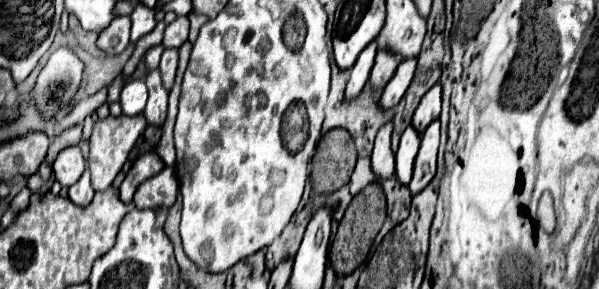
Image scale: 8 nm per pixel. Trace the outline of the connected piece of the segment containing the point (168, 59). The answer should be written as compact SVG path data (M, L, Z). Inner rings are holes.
M166 48L160 60L160 76L162 76L162 84L164 88L170 92L174 86L174 76L176 76L176 68L178 68L178 50Z

